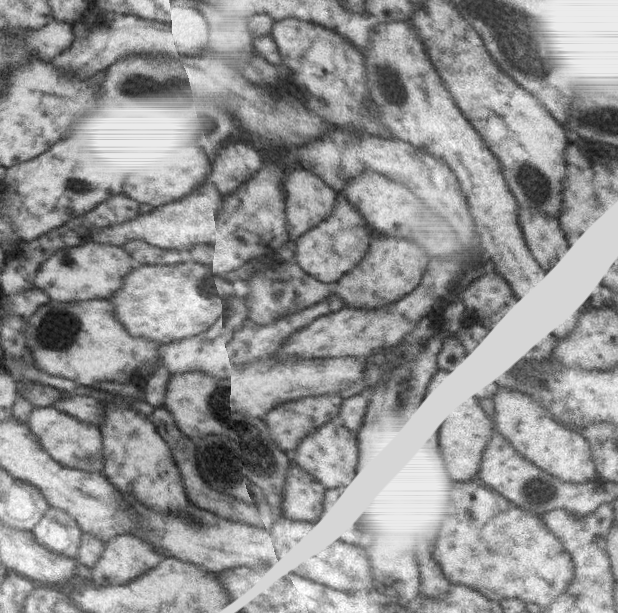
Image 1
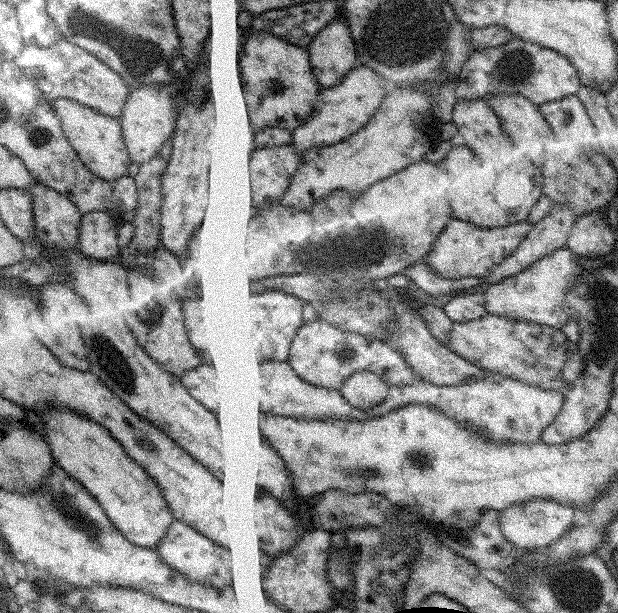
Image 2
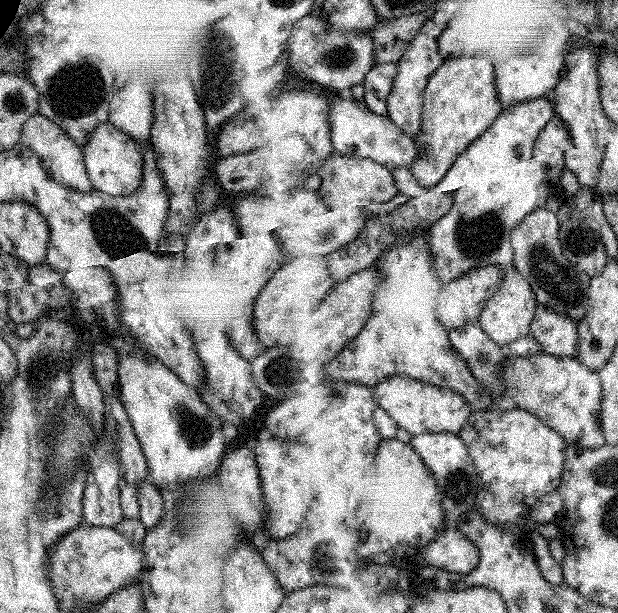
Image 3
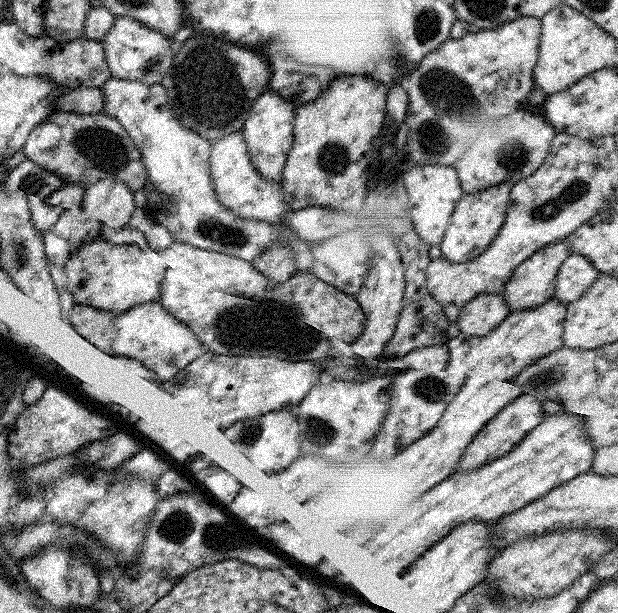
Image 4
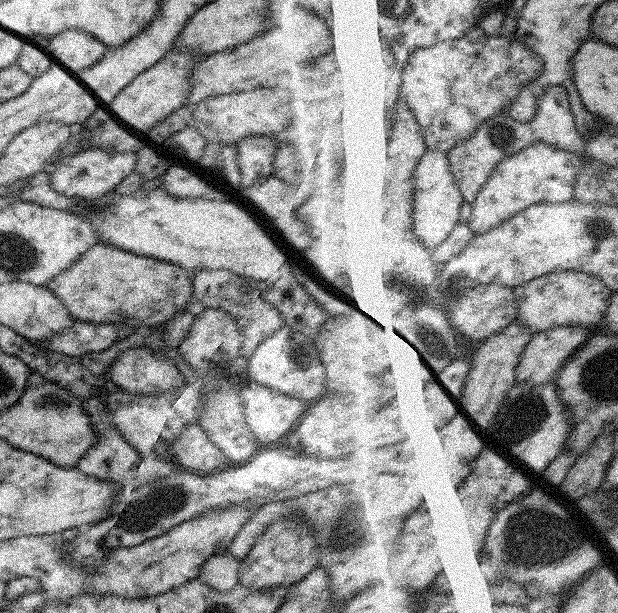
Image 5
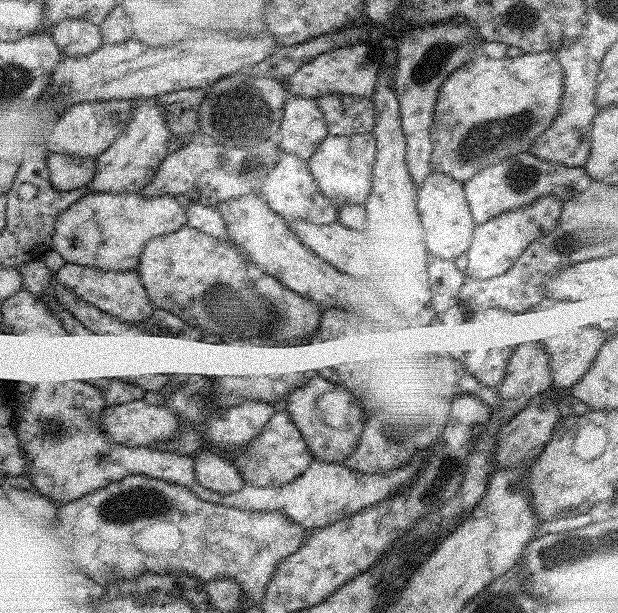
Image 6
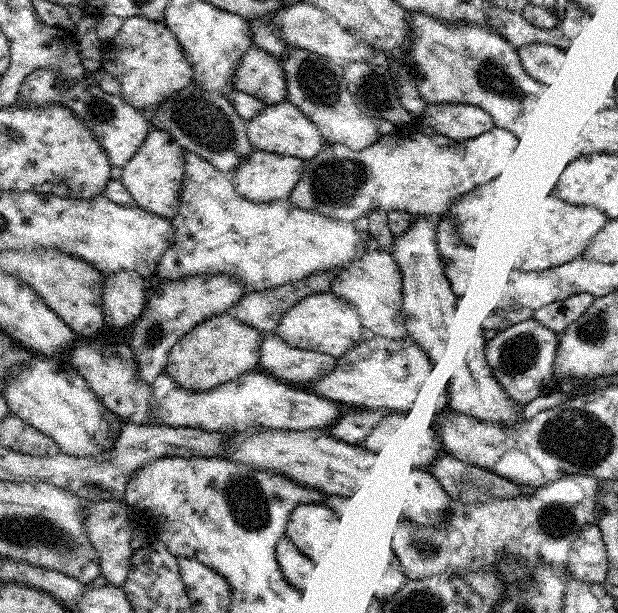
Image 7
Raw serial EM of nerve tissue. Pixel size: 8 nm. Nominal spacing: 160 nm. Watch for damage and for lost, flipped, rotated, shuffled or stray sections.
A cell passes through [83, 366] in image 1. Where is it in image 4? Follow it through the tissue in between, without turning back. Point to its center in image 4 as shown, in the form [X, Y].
[115, 278]

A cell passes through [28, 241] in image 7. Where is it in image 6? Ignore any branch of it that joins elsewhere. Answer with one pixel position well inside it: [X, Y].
[615, 283]

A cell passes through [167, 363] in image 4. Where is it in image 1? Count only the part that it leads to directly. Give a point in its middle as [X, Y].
[95, 270]

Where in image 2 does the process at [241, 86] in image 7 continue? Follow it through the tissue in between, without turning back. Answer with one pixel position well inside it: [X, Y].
[331, 56]

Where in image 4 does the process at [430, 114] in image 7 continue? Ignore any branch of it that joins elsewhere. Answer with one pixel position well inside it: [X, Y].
[29, 185]

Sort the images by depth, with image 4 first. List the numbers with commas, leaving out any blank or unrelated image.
4, 2, 6, 1, 5, 3, 7

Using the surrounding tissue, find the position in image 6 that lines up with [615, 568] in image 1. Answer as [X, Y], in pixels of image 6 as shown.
[601, 98]

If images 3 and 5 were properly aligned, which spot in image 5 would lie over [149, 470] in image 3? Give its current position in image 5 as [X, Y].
[579, 433]

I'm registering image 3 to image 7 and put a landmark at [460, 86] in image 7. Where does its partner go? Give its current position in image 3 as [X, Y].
[611, 154]

